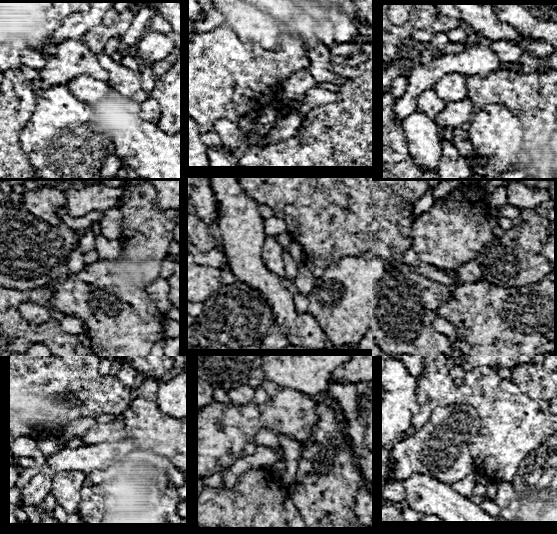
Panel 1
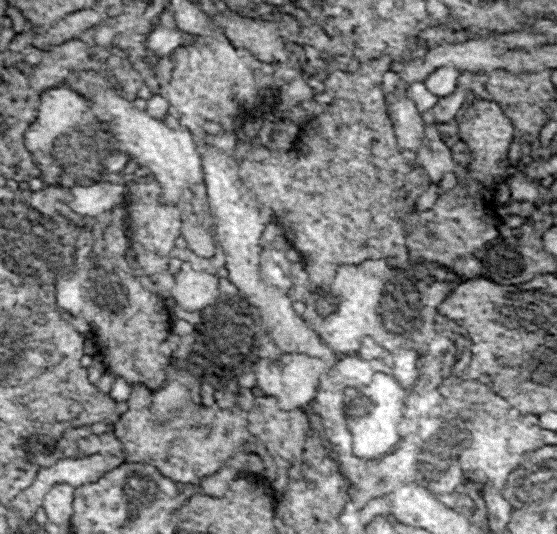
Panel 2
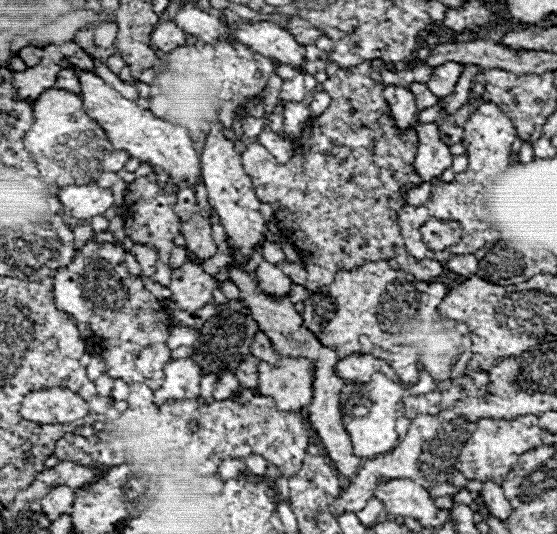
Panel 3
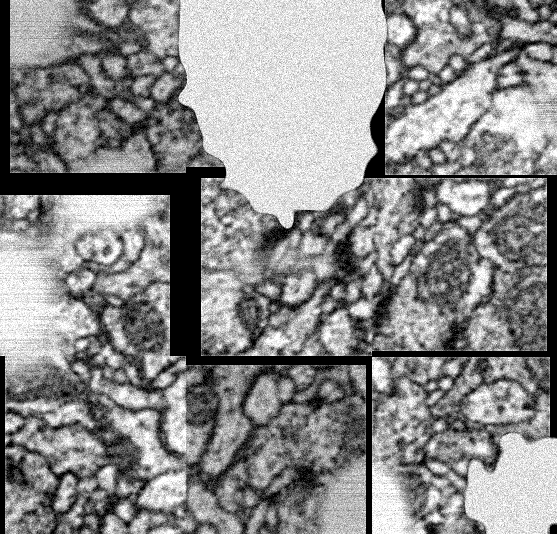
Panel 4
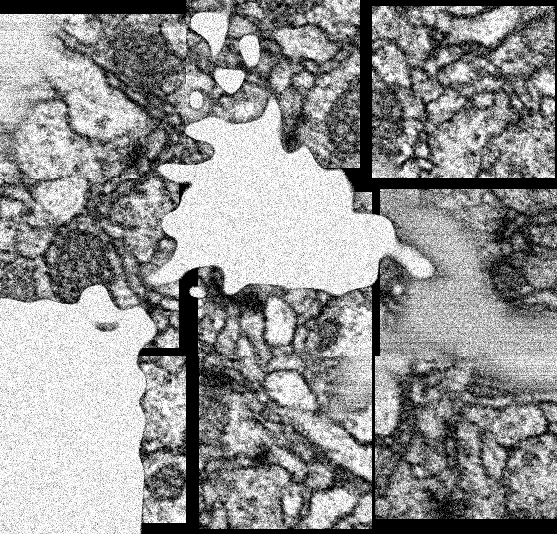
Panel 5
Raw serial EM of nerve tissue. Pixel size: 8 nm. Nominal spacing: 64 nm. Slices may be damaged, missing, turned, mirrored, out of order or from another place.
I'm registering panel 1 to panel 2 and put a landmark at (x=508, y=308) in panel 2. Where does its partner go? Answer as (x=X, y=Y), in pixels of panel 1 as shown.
(x=505, y=311)

